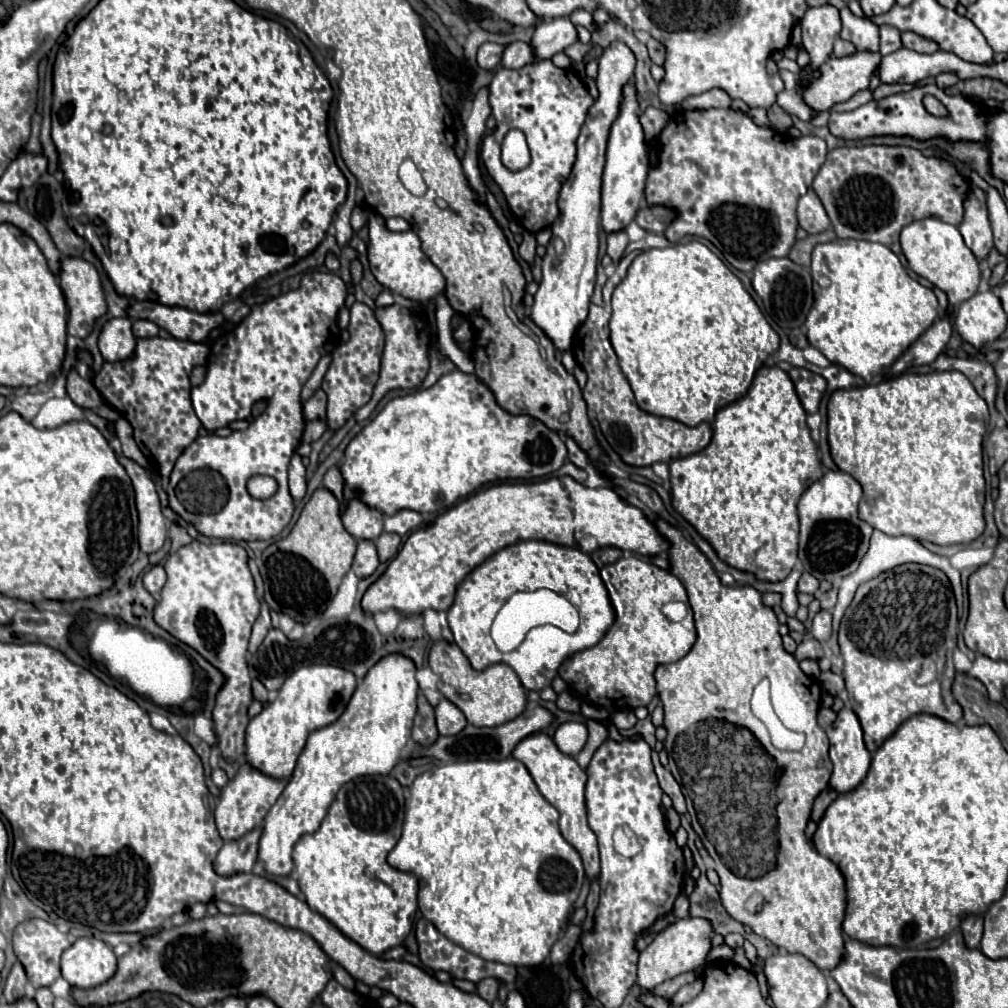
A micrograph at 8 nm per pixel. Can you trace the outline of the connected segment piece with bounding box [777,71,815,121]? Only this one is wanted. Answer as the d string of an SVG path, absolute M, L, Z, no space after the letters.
M779 71L779 75L781 75L783 83L785 83L785 89L777 95L777 103L779 103L789 115L797 115L797 117L801 117L803 121L805 121L805 117L815 115L815 111L811 111L811 109L803 103L799 91L795 89L795 87L797 87L797 75L793 75L793 73L789 73L789 71Z

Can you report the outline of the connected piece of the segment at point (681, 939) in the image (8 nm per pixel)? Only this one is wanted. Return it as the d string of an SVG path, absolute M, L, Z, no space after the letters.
M687 917L687 919L677 919L677 923L669 925L667 929L663 929L655 941L641 951L639 955L639 969L637 969L637 987L641 987L643 991L653 991L655 985L673 979L685 971L695 971L705 967L705 957L711 949L711 925L705 919L697 919L697 917Z

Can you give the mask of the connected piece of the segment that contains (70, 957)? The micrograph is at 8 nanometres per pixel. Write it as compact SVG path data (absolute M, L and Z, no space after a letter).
M81 937L61 955L61 975L79 989L97 987L109 981L115 971L113 947L97 937Z

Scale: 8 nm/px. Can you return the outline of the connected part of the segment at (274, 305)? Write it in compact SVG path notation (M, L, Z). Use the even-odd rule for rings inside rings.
M311 271L302 278L298 289L282 293L261 305L253 305L251 313L235 329L219 335L211 343L207 377L201 385L193 387L193 391L191 391L191 403L193 403L193 409L195 409L199 421L205 427L227 427L231 421L250 417L251 407L259 401L267 401L267 409L245 431L233 431L229 437L217 437L217 435L197 437L175 463L175 469L173 469L167 485L169 507L187 523L195 525L195 529L201 535L211 537L211 539L255 541L255 539L271 539L289 525L293 511L295 511L295 501L293 501L293 495L289 493L287 467L289 467L291 455L301 445L301 437L303 437L303 429L305 429L305 417L303 417L299 393L301 393L303 383L313 373L317 361L323 355L331 353L335 349L335 345L339 343L337 311L339 311L339 305L345 303L345 297L347 297L347 287L341 277L337 277L335 273ZM253 475L275 477L275 481L279 485L277 493L269 499L251 497L247 491L247 481ZM217 511L221 511L221 513L217 513ZM191 513L217 513L217 515L191 515Z

